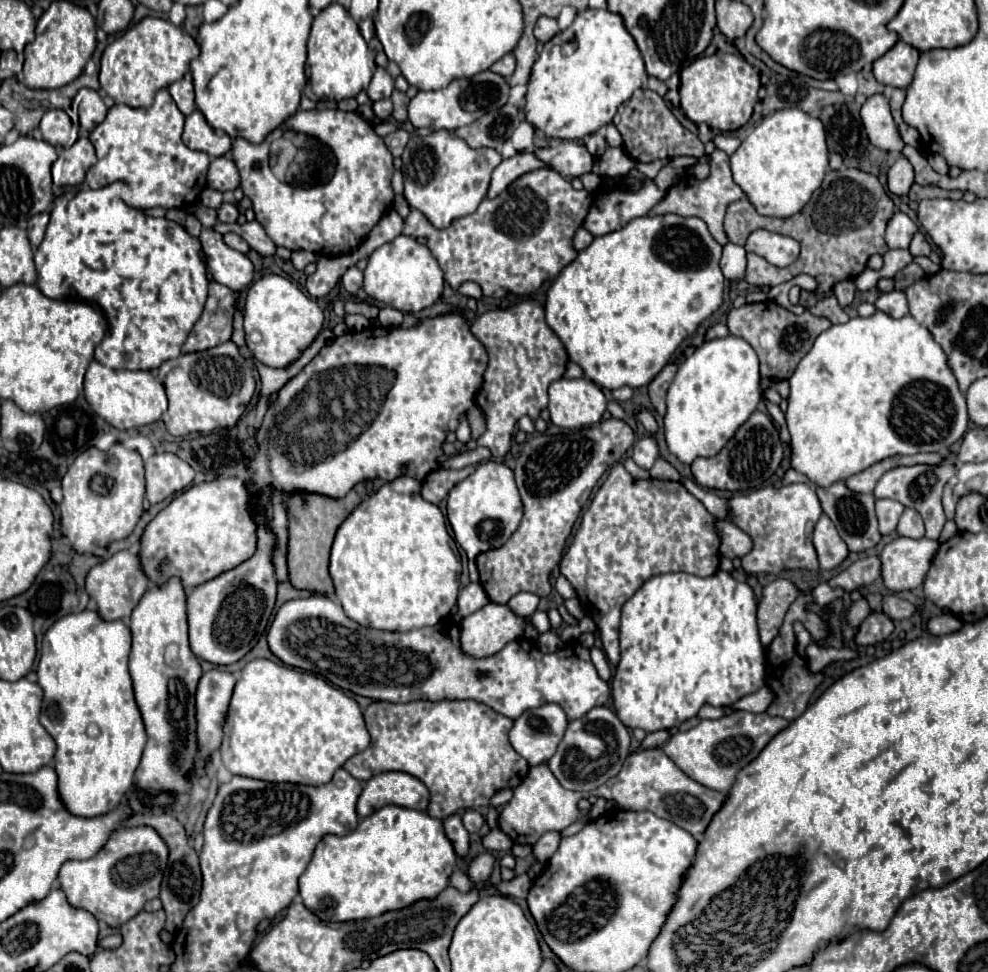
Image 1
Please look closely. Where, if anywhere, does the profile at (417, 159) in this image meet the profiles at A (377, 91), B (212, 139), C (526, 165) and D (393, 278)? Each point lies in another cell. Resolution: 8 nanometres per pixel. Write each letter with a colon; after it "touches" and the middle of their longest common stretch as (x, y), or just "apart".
A: apart
B: apart
C: touches (491, 175)
D: apart

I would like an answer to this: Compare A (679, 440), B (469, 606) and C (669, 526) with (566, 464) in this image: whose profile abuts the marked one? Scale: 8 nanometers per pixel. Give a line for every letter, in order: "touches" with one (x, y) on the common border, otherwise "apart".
A: apart
B: touches (484, 589)
C: touches (561, 557)

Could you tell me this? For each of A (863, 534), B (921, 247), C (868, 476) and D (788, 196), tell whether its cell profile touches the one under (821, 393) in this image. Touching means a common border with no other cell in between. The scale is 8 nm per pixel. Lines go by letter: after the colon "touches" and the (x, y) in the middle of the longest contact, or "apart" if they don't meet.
A: touches (829, 485)
B: apart
C: touches (872, 465)
D: apart

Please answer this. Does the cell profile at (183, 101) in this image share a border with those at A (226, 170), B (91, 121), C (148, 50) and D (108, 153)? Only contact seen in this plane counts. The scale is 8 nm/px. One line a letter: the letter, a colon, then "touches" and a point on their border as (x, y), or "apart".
A: apart
B: apart
C: touches (175, 81)
D: touches (175, 103)

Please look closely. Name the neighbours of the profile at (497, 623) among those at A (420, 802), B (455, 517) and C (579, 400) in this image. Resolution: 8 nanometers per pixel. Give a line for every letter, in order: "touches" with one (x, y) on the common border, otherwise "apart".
A: apart
B: apart
C: apart

